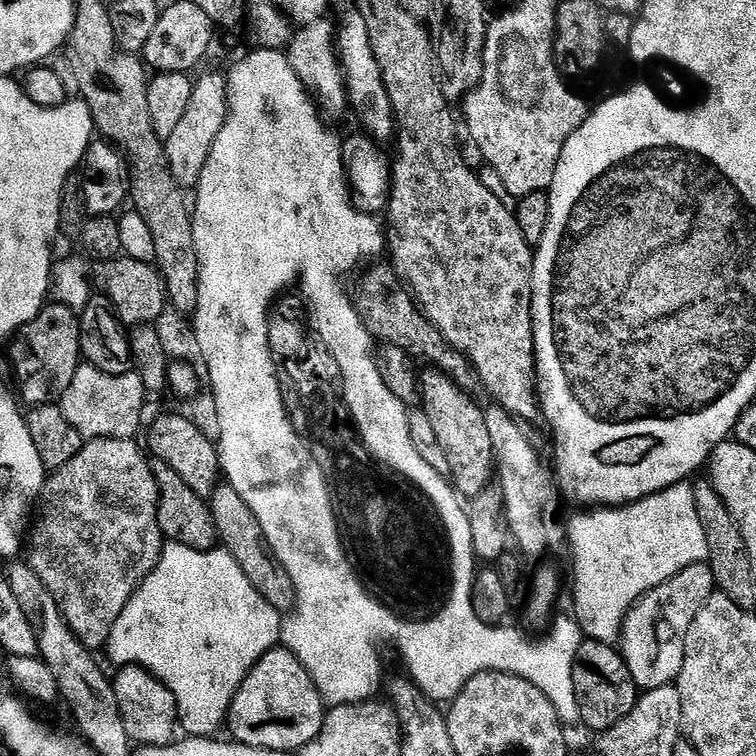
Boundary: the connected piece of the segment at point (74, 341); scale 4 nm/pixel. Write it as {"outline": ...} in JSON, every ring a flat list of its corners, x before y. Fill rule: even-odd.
{"outline":[[57,302,45,303,40,313,29,324,20,327,19,332,11,337,12,372,16,375,15,391,20,391,19,399,25,400,28,406,43,406,59,401,64,391,70,386,77,368,82,364,80,359,80,324,76,321,77,313,67,305]]}

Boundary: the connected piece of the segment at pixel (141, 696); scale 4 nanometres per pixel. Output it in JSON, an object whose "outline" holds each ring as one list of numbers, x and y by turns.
{"outline":[[136,664,121,665,116,672,110,692,111,695,114,694,118,708,116,714,123,724,128,740,135,745,167,747,175,739,174,732,178,730,179,716,173,695,151,672]]}

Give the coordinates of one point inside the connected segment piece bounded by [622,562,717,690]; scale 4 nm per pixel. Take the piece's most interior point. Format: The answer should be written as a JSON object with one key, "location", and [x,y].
{"location":[653,637]}

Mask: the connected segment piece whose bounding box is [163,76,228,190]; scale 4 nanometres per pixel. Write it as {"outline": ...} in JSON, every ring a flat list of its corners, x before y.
{"outline":[[204,76,197,79,182,118,168,140,163,141,167,171,181,189,195,189,208,161,208,155,212,153,212,144,218,138,227,117,227,85,223,77]]}

